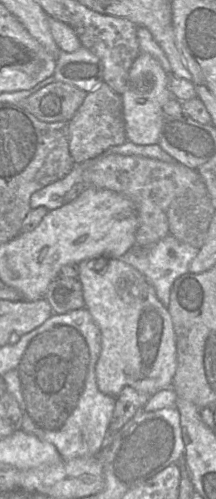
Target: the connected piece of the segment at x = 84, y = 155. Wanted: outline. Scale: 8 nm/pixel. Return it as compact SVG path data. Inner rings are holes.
M105 82L89 92L83 103L69 121L69 152L75 164L96 158L109 148L127 141L122 96Z

